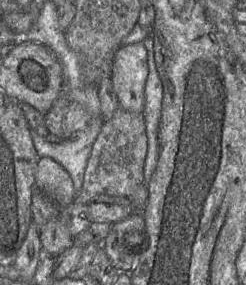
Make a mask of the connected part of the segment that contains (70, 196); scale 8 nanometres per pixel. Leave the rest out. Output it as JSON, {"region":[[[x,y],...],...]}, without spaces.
{"region":[[[40,157],[38,161],[35,187],[60,209],[72,204],[76,196],[70,175],[59,163],[49,157]]]}

